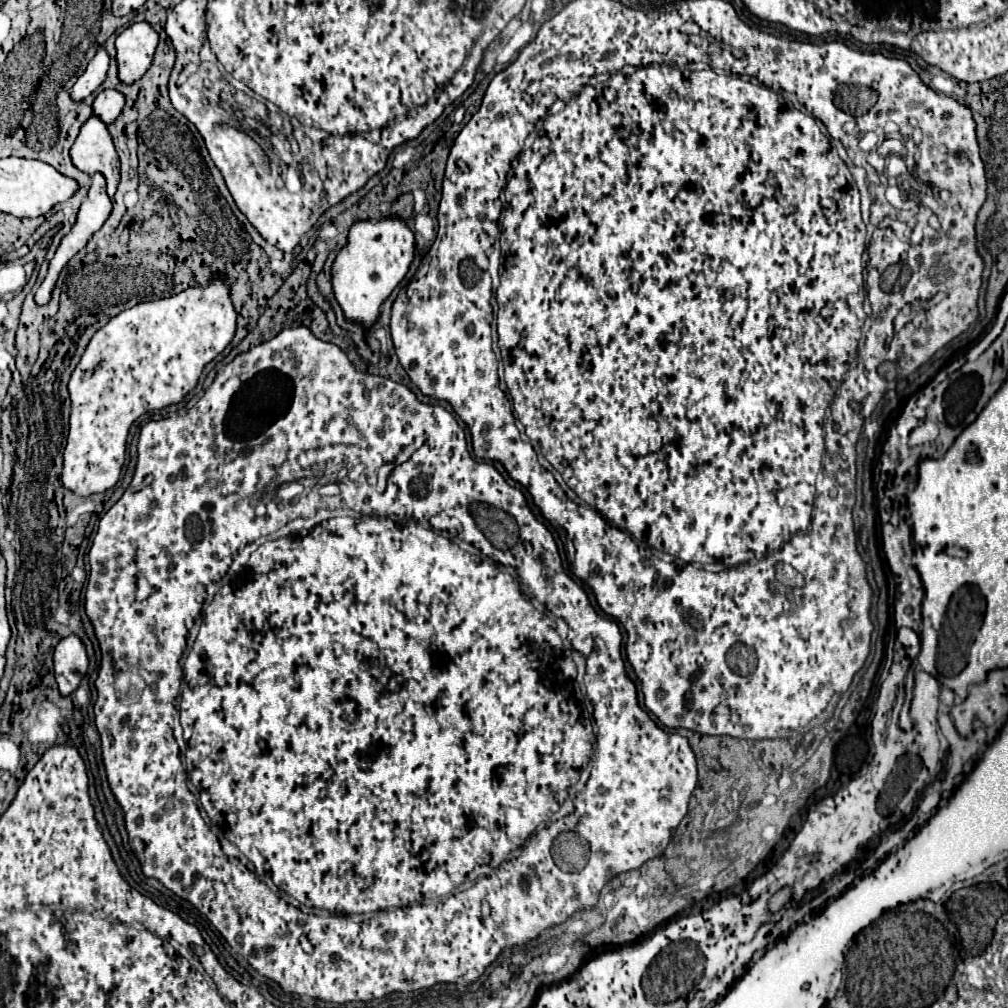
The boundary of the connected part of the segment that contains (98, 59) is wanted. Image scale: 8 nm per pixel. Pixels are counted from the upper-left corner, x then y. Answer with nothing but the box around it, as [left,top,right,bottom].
[69,49,109,103]

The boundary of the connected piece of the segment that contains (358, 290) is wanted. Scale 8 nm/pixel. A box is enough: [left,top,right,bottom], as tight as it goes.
[333,217,413,327]

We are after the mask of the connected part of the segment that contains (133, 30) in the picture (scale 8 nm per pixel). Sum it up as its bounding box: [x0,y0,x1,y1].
[115,23,159,85]

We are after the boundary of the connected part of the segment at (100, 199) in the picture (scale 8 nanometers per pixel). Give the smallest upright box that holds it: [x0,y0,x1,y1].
[35,175,111,305]

